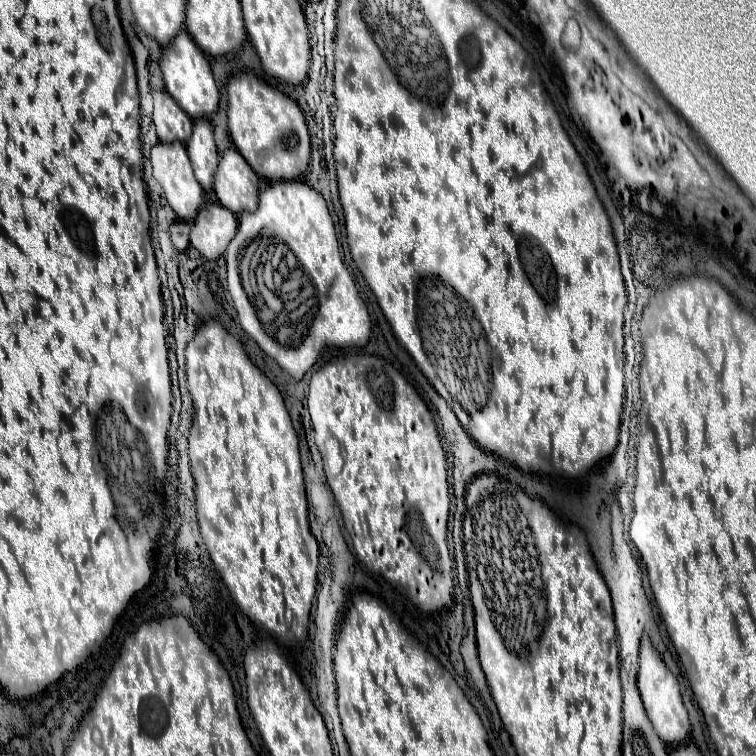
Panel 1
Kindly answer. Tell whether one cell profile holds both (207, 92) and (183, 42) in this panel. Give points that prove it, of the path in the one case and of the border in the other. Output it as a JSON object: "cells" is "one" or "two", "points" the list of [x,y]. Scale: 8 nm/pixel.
{"cells":"one","points":[[208,91],[201,72],[191,71]]}

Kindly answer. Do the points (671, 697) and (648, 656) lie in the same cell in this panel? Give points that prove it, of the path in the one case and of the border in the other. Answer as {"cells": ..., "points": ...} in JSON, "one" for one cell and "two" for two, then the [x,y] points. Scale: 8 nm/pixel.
{"cells":"one","points":[[653,693]]}

